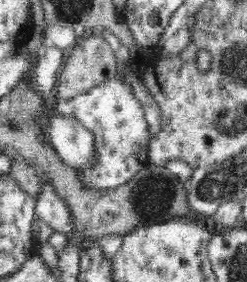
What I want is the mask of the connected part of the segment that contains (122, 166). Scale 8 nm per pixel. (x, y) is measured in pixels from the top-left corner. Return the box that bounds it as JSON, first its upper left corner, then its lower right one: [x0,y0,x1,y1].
[57,70,150,195]

